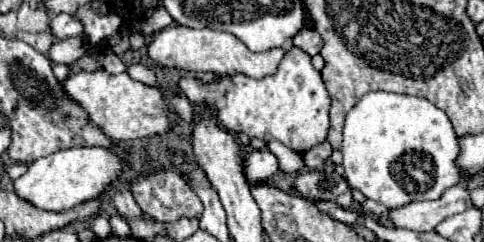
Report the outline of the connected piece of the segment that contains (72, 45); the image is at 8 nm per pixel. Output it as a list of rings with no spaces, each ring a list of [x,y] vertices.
[[[80,32],[78,36],[72,36],[70,40],[64,40],[64,42],[56,42],[52,48],[50,48],[50,54],[48,58],[56,64],[72,64],[76,62],[80,56],[82,56],[82,46],[88,44],[88,34]]]

